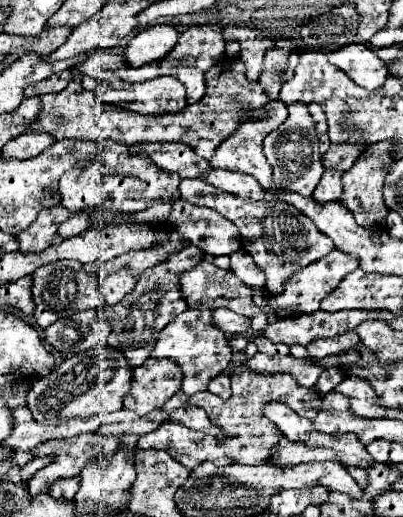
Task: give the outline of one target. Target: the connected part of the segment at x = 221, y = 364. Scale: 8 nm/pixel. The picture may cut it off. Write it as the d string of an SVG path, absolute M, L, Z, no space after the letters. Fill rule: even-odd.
M187 309L181 315L177 315L161 333L155 343L155 349L151 357L167 357L179 363L183 371L183 385L181 389L187 395L193 395L197 391L205 391L207 383L225 371L231 363L231 345L225 333L213 323L213 309L201 309L193 311Z

